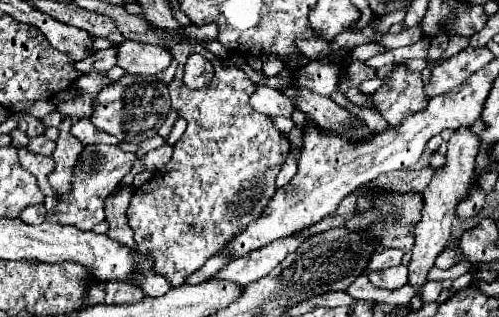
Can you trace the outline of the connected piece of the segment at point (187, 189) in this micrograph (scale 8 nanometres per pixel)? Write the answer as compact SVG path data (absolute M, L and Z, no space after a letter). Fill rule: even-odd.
M175 43L169 47L169 51L179 63L173 81L167 85L171 107L187 121L187 131L175 143L171 161L163 169L157 169L145 185L135 189L131 205L127 207L127 219L139 253L149 253L155 261L155 271L165 275L173 287L179 287L187 275L203 267L209 257L219 253L227 241L239 235L255 217L263 213L277 189L275 177L289 153L289 141L283 139L283 133L273 127L273 121L265 121L263 115L251 109L249 95L255 91L255 85L239 67L223 67L219 61L213 61L213 53L199 43ZM189 53L203 55L215 67L211 83L195 91L185 87L181 81L183 65Z

